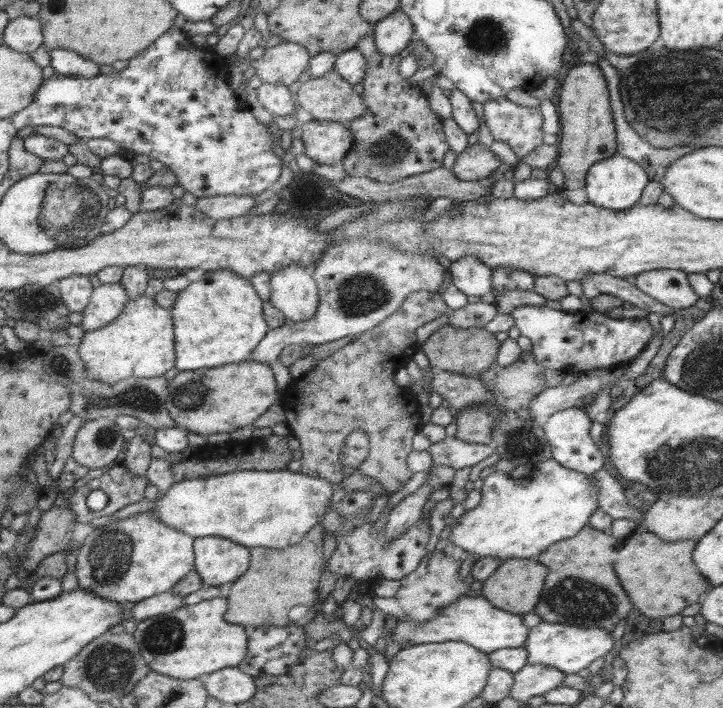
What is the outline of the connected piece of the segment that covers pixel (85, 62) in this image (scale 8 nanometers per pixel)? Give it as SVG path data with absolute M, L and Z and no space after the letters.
M47 48L51 55L51 65L59 74L96 78L102 74L100 65L78 52L64 48Z

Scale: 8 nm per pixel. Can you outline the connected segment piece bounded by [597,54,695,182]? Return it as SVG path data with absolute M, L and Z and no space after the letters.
M599 54L597 65L600 67L600 70L605 76L605 81L607 82L607 87L609 90L609 99L613 114L613 121L616 127L617 132L617 145L616 153L634 162L637 162L645 171L646 174L650 177L651 181L660 181L666 172L666 168L670 166L678 158L682 158L685 154L692 152L695 148L693 146L675 146L672 148L656 148L652 146L647 140L639 137L639 134L628 124L628 121L625 119L624 106L622 106L622 100L618 96L618 80L620 79L619 73L617 73L617 68L610 65L608 59Z

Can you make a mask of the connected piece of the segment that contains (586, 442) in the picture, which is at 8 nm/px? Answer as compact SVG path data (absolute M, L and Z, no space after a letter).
M580 406L567 408L551 414L543 425L547 441L551 446L551 456L564 468L586 475L594 475L594 472L604 466L604 456L592 437L590 437L591 419Z

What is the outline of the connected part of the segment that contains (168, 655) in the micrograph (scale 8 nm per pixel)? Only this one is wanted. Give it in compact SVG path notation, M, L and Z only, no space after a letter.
M213 598L139 622L134 635L151 669L172 678L190 680L239 667L249 654L250 636L243 624L226 622L228 602L228 598Z

